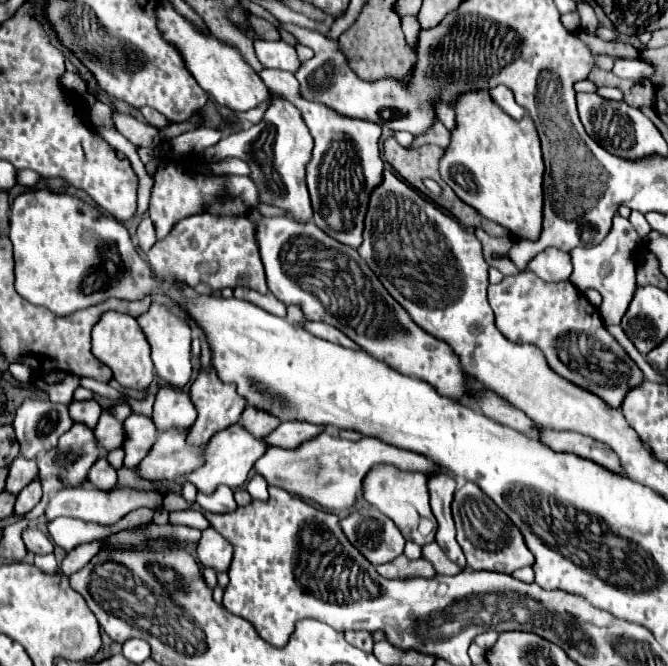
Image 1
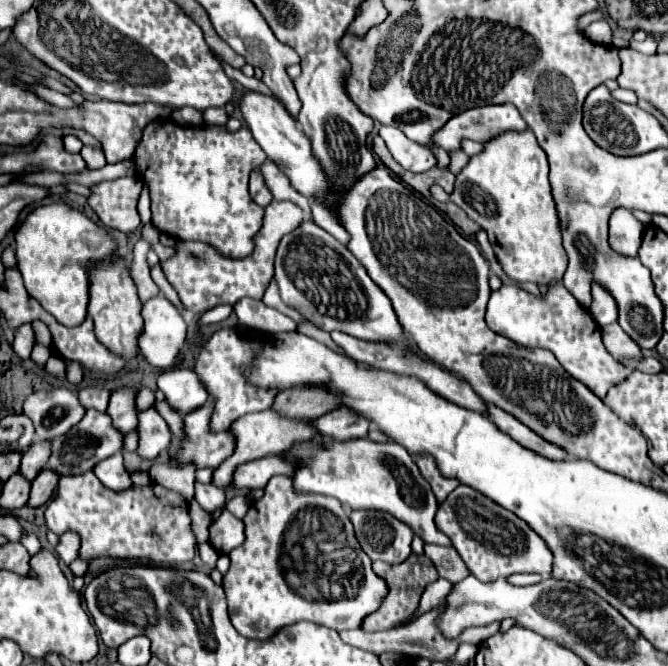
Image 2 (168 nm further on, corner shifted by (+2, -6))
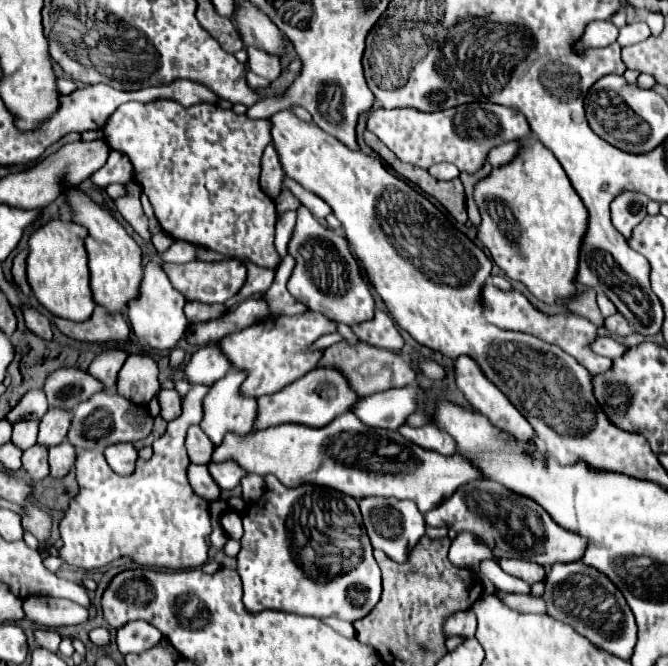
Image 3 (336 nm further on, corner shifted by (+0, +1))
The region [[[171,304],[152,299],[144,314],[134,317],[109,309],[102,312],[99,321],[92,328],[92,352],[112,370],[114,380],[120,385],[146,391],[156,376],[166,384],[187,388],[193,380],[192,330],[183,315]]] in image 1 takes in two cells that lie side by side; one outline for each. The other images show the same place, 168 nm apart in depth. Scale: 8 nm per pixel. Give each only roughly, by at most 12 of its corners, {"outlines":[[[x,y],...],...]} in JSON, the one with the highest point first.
{"outlines":[[[152,299],[136,317],[166,384],[193,380],[192,330],[171,304]],[[103,311],[92,352],[126,388],[157,376],[149,341],[131,313]]]}

